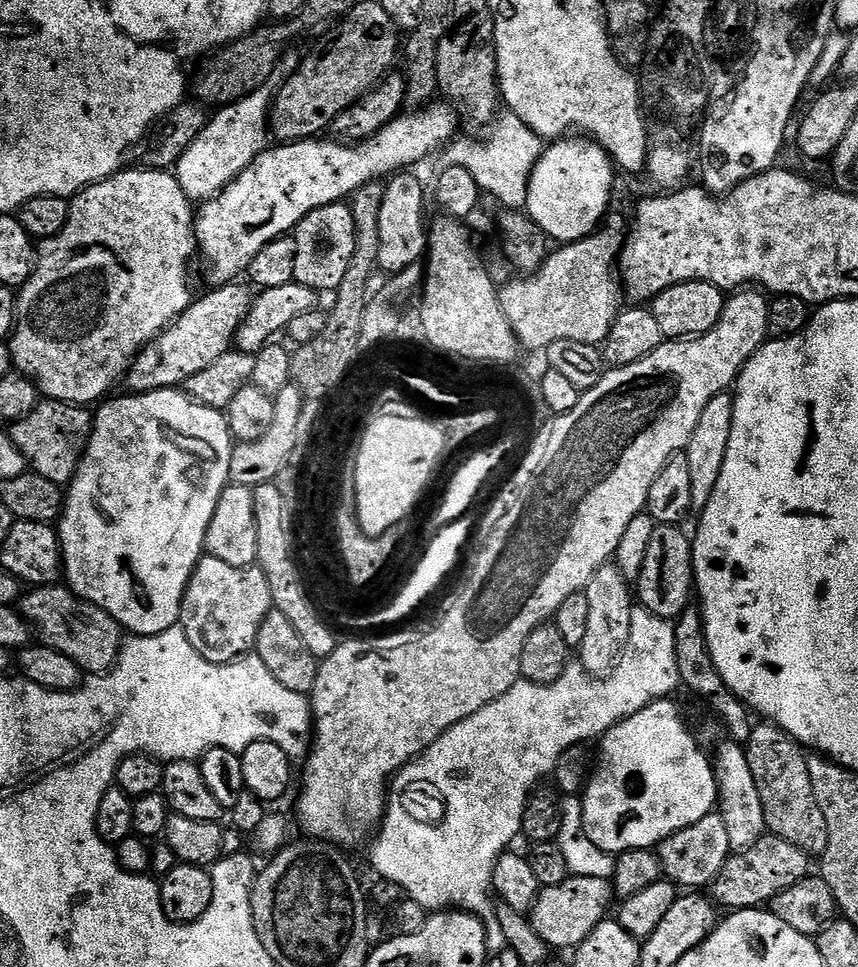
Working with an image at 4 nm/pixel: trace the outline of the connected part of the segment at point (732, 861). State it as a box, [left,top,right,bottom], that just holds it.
[710,834,810,910]

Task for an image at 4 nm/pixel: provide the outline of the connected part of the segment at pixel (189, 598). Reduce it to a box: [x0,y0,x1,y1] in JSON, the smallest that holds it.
[179,554,273,664]

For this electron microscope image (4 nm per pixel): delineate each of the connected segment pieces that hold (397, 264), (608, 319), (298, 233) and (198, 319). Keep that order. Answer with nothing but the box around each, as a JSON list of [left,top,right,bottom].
[[378,174,429,274],[499,214,626,350],[293,202,354,294],[127,282,254,394]]

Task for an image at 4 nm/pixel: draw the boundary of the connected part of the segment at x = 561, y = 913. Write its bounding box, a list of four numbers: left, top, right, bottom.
[530,874,614,949]

